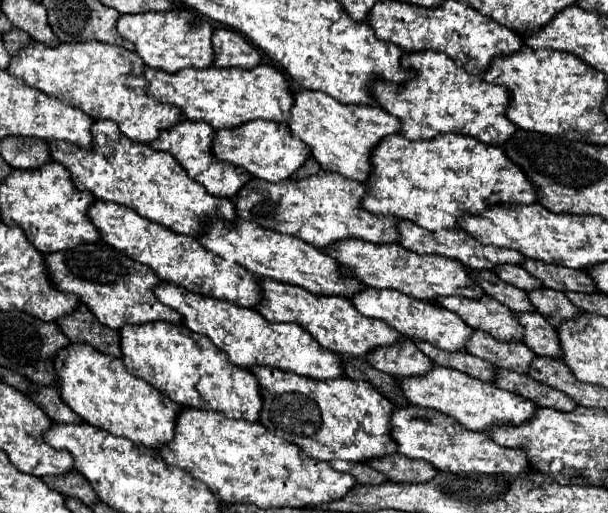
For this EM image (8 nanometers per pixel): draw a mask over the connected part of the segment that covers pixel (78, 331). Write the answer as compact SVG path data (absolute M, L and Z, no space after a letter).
M80 305L72 315L58 319L58 325L72 343L88 343L100 353L122 357L120 331L98 323L98 319L94 319L92 311L86 305Z

